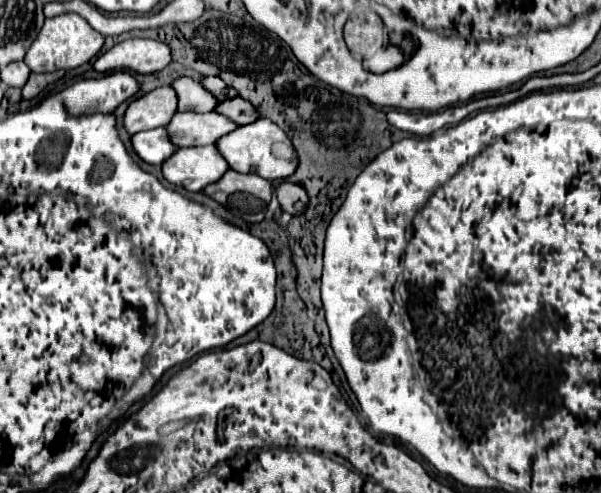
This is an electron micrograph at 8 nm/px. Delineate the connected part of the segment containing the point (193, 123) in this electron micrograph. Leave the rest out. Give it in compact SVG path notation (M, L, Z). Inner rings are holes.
M175 113L167 123L167 133L175 147L213 145L219 137L233 131L237 125L219 113Z

